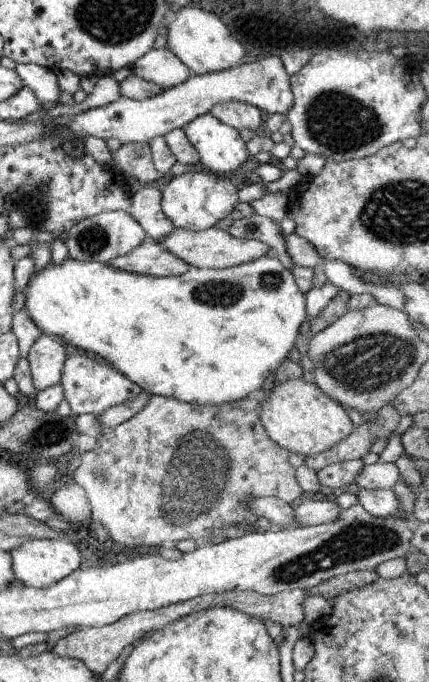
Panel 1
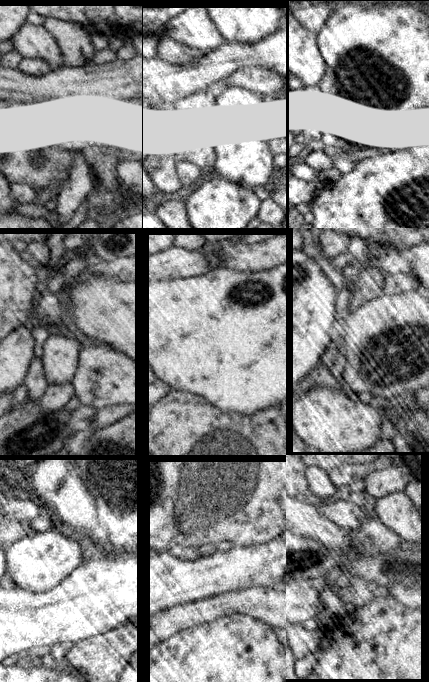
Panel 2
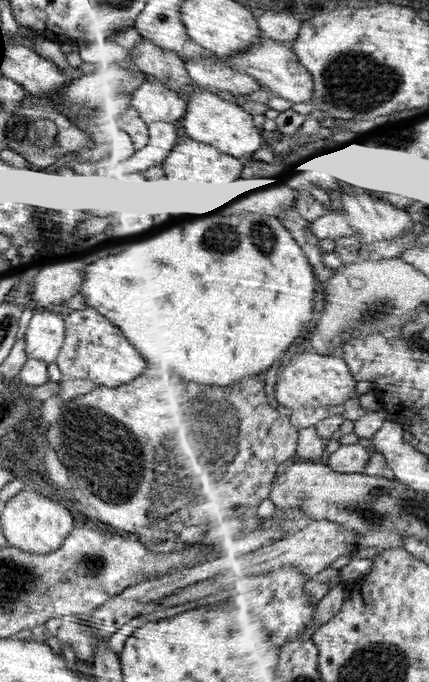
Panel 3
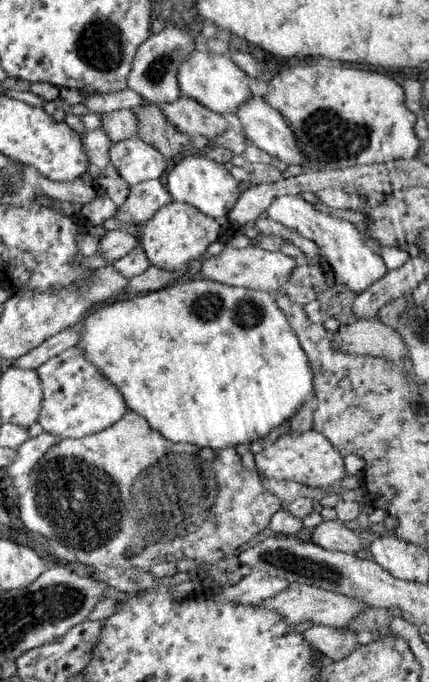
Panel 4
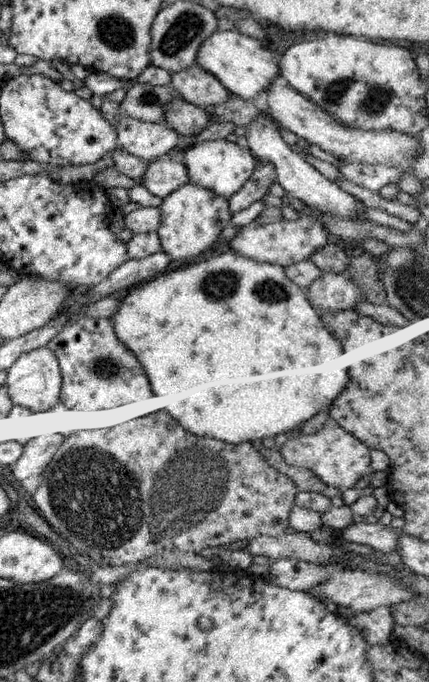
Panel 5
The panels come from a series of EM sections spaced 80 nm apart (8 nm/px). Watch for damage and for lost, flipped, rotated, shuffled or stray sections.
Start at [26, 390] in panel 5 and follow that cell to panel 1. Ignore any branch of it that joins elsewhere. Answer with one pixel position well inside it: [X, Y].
[46, 360]

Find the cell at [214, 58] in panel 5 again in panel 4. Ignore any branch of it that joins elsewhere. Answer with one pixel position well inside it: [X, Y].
[211, 79]

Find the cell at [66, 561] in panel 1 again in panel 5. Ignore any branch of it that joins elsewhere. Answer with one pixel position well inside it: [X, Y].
[17, 557]

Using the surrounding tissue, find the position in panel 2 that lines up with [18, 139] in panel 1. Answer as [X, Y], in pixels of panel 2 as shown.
[44, 95]

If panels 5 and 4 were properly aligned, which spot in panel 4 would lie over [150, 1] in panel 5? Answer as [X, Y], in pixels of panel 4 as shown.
[135, 25]

